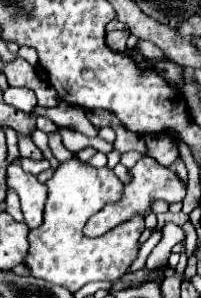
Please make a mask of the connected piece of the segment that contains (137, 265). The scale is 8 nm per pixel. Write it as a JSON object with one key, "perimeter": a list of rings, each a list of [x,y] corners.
{"perimeter":[[[156,228],[156,230],[150,234],[150,238],[144,242],[144,246],[140,248],[136,262],[132,262],[132,264],[130,264],[130,270],[128,270],[128,272],[136,272],[136,270],[140,270],[140,268],[144,266],[144,262],[146,262],[148,254],[150,254],[150,252],[152,252],[152,248],[160,242],[160,238],[162,238],[162,228]]]}

